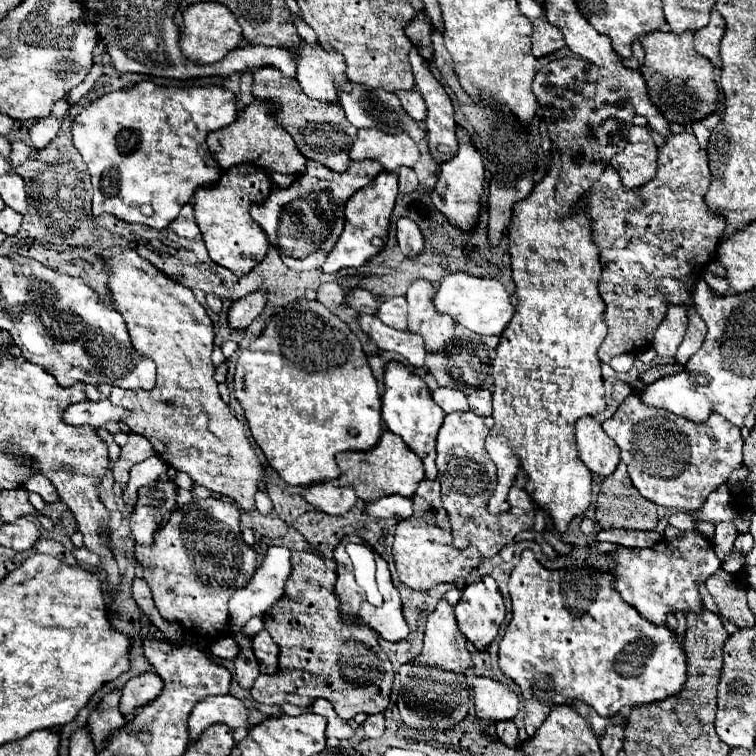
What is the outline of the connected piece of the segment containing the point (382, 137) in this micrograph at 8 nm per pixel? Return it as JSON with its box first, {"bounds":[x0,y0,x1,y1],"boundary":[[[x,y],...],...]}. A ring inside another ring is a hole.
{"bounds":[349,129,419,171],"boundary":[[[359,129],[349,157],[353,161],[373,159],[379,161],[385,171],[397,171],[399,167],[413,167],[419,161],[419,149],[405,133],[387,135],[377,129]]]}

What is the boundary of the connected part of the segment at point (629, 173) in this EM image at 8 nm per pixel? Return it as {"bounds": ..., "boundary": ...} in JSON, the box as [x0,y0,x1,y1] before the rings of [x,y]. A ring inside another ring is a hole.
{"bounds":[611,127,657,189],"boundary":[[[631,127],[625,151],[611,159],[627,189],[643,187],[657,173],[657,149],[649,135],[649,127]]]}

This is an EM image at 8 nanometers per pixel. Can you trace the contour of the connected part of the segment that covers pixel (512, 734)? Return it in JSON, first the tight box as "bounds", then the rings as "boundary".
{"bounds":[495,721,519,749],"boundary":[[[501,721],[495,725],[495,731],[497,731],[497,737],[501,743],[505,743],[507,747],[511,749],[517,749],[519,747],[519,741],[517,741],[517,727],[513,721]]]}

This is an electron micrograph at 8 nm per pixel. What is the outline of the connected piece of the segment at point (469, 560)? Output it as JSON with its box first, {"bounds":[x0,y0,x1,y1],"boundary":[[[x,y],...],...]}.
{"bounds":[393,479,483,591],"boundary":[[[423,479],[413,495],[415,513],[409,519],[399,521],[393,541],[393,559],[401,583],[415,591],[429,591],[439,583],[461,583],[471,569],[483,563],[483,555],[477,549],[455,549],[451,537],[451,523],[441,501],[439,481]]]}

